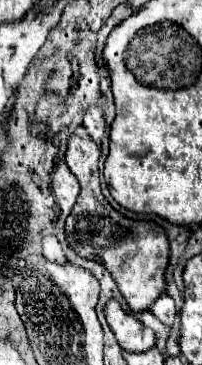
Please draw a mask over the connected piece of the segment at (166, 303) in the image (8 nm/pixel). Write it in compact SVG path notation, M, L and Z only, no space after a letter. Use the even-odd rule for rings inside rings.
M162 295L162 297L150 307L150 311L152 311L162 323L166 323L166 325L172 325L174 319L176 319L174 301L172 301L172 297L168 297L168 295Z

